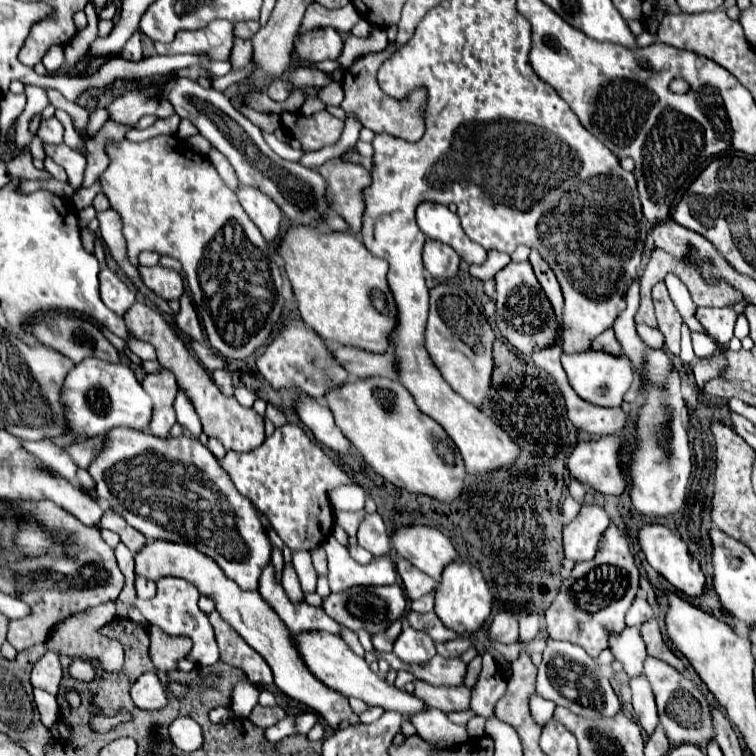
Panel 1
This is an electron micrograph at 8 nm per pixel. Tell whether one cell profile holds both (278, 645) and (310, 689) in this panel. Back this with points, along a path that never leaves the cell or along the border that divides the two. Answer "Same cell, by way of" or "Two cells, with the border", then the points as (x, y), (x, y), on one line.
Same cell, by way of (286, 674)

